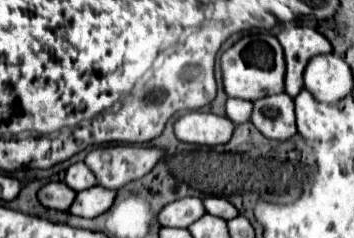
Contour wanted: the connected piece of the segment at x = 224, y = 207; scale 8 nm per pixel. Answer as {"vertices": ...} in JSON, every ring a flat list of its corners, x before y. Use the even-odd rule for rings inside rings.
{"vertices":[[205,198,203,200,203,204,205,204,205,210,209,212,209,214,213,214,213,216,219,216,219,218,223,218,223,220,231,220,231,218,235,218,239,212,237,212,237,208,231,204,231,202,227,202,225,198]]}

